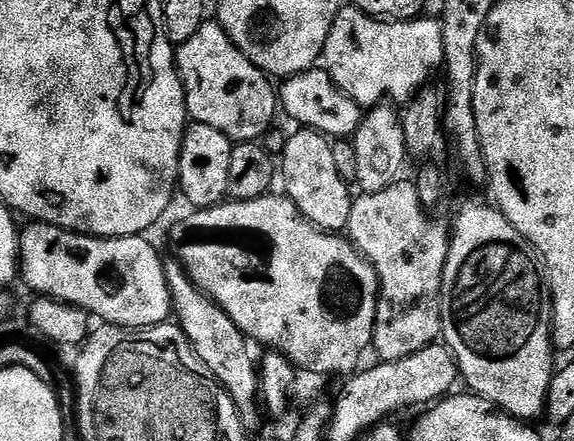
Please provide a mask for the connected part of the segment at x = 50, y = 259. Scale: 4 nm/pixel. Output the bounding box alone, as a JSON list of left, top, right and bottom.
[19,223,173,328]

